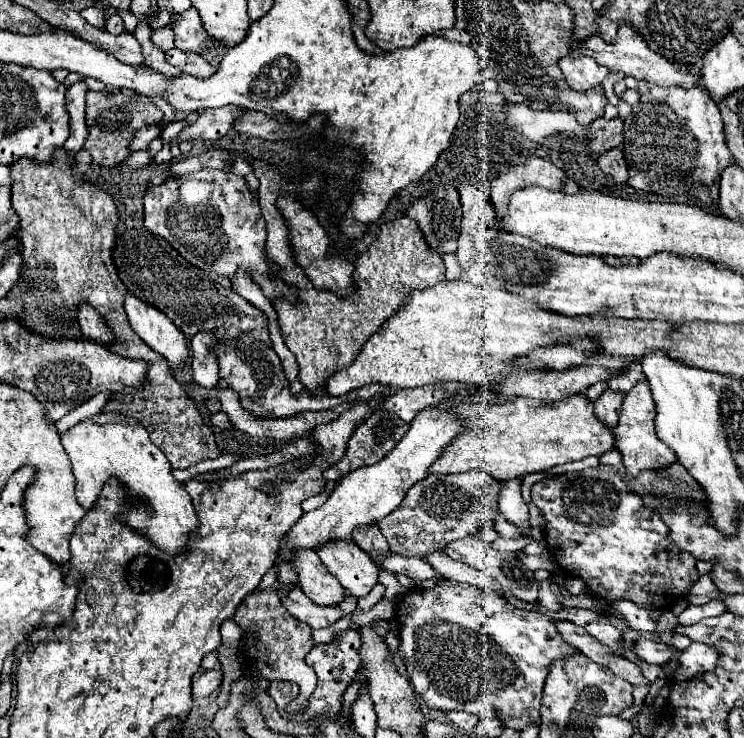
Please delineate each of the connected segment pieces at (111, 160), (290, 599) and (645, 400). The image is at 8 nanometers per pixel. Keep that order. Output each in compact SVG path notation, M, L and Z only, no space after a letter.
M88 92L86 94L86 124L88 124L88 140L86 150L92 154L92 162L104 168L114 168L122 164L130 152L128 144L132 142L132 136L136 128L142 128L144 124L154 124L164 118L164 112L146 96L138 94L122 94L122 92Z
M294 588L294 594L286 594L284 608L294 618L306 622L312 628L326 628L336 620L352 614L356 610L356 600L352 596L346 596L346 600L336 606L318 606L308 596L304 596L300 588Z
M638 382L626 396L620 412L618 426L614 428L614 440L616 440L616 450L622 454L622 462L626 468L626 474L630 480L636 480L636 476L644 470L660 470L676 462L676 456L672 448L668 448L664 442L658 440L656 430L654 430L654 400L650 396L648 382Z

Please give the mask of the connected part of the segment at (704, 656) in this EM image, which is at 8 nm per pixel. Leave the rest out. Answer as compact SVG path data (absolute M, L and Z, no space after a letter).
M692 642L686 650L680 652L678 668L674 670L672 678L676 682L686 682L686 680L690 680L692 676L696 676L700 672L714 670L714 666L718 664L718 658L720 658L720 654L718 654L716 648Z

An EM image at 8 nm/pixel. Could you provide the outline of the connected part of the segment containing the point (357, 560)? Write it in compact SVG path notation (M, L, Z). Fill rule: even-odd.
M328 542L318 548L322 564L332 572L344 590L356 598L366 596L378 582L378 564L352 542Z

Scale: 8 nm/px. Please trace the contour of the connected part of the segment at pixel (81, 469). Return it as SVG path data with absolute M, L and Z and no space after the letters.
M100 412L64 432L62 446L74 466L76 500L82 508L92 510L104 484L116 474L128 496L128 510L120 512L118 518L140 536L148 536L154 546L170 556L184 554L188 550L186 544L190 532L200 524L192 498L184 492L184 484L172 476L170 462L160 448L150 442L148 432L140 422L120 416L118 412Z

